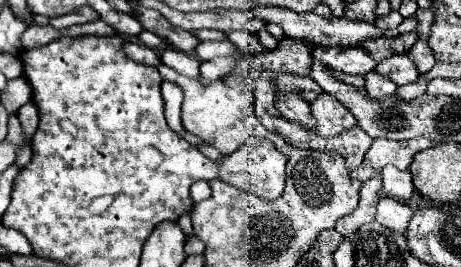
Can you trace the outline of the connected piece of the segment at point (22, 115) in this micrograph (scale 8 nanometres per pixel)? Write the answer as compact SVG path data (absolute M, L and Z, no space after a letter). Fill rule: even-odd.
M33 102L23 104L23 106L19 108L19 112L17 112L17 118L19 118L19 122L21 122L25 134L33 136L33 132L37 130L37 124L39 124L39 116L37 116L35 104L33 104Z

